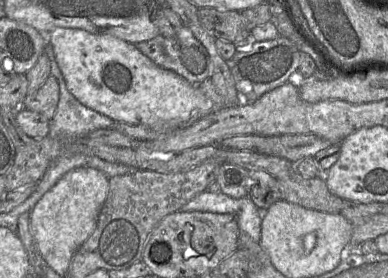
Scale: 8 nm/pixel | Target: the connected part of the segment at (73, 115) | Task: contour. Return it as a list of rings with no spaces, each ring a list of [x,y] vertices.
[[[55,60],[51,62],[51,73],[58,80],[60,96],[56,112],[49,120],[48,136],[87,137],[94,130],[113,127],[116,122],[112,118],[84,106],[69,92]]]

